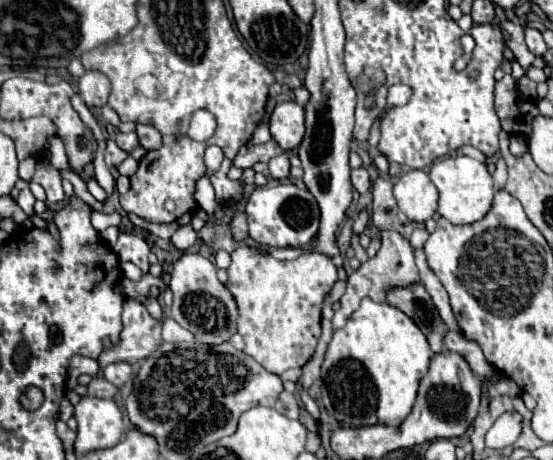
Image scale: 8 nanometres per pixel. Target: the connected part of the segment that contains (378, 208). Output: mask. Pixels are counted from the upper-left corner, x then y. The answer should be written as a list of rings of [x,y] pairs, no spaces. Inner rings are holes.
[[[377,178],[373,182],[373,214],[371,214],[371,220],[379,230],[399,230],[399,234],[409,238],[413,232],[413,222],[403,212],[399,212],[391,188],[393,188],[391,180]]]

